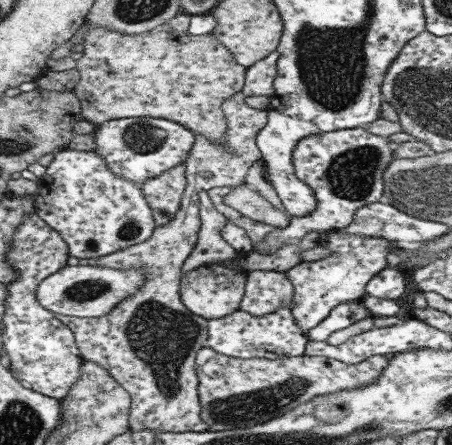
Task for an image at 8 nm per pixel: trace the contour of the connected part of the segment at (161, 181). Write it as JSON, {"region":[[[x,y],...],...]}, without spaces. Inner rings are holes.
{"region":[[[185,163],[177,165],[168,171],[147,179],[142,185],[142,193],[152,210],[155,224],[166,225],[174,219],[187,179],[185,176]]]}

